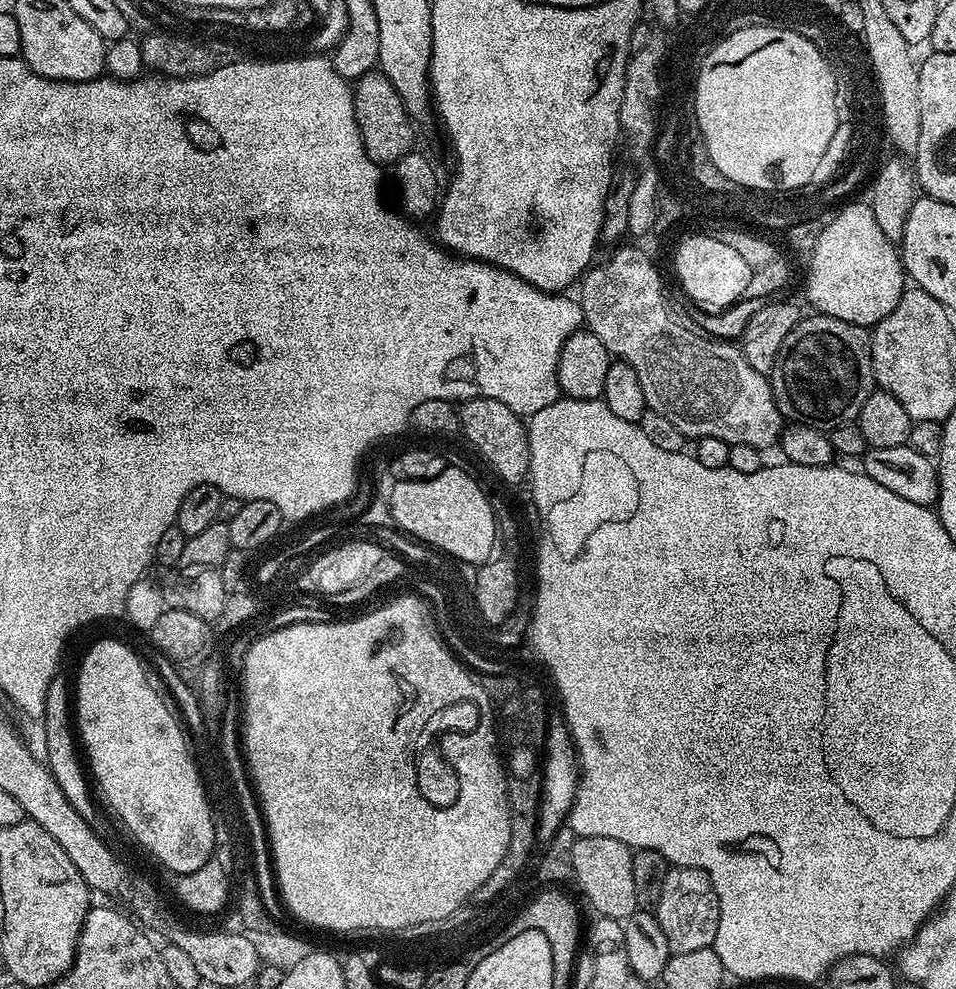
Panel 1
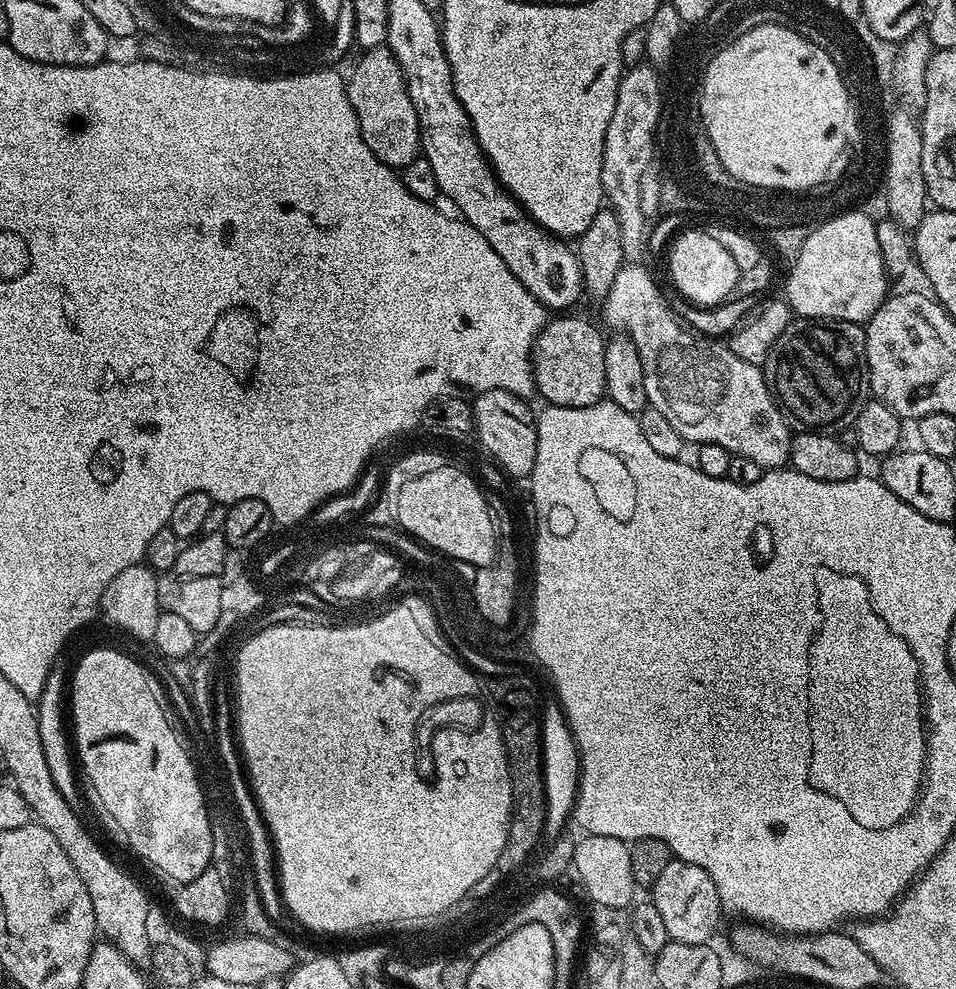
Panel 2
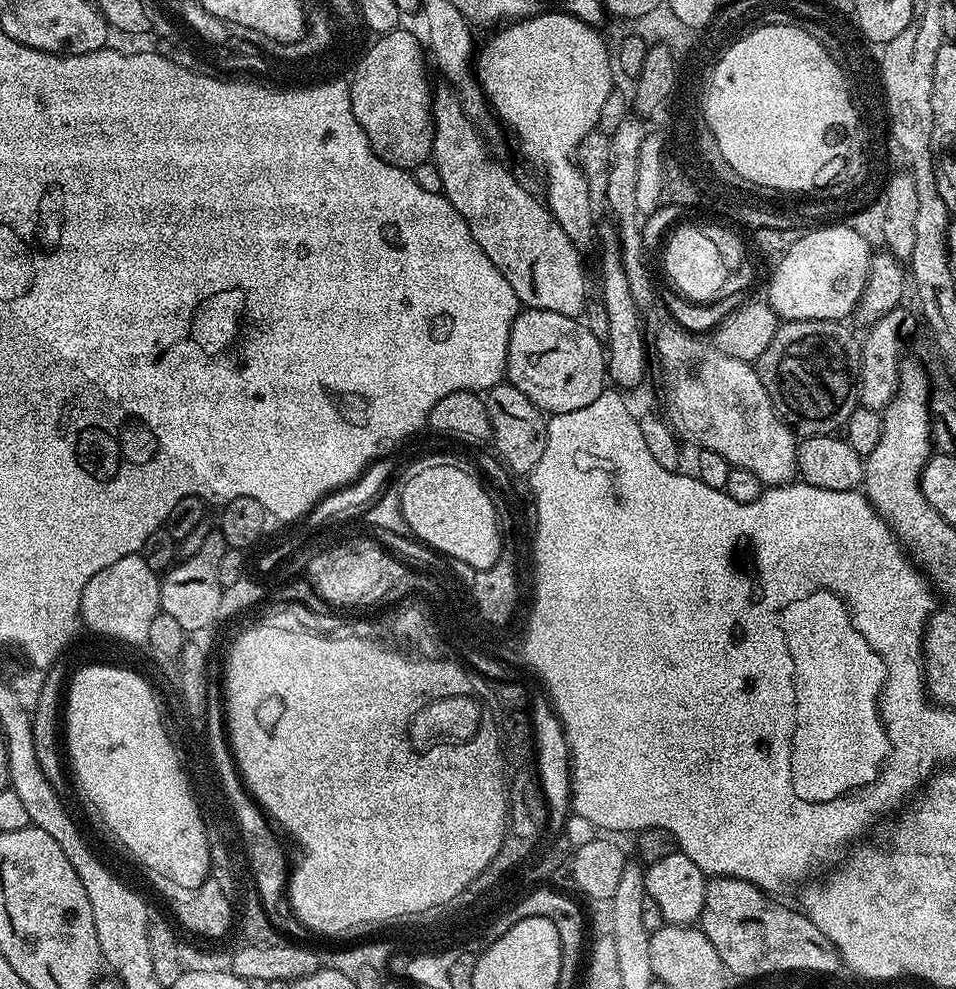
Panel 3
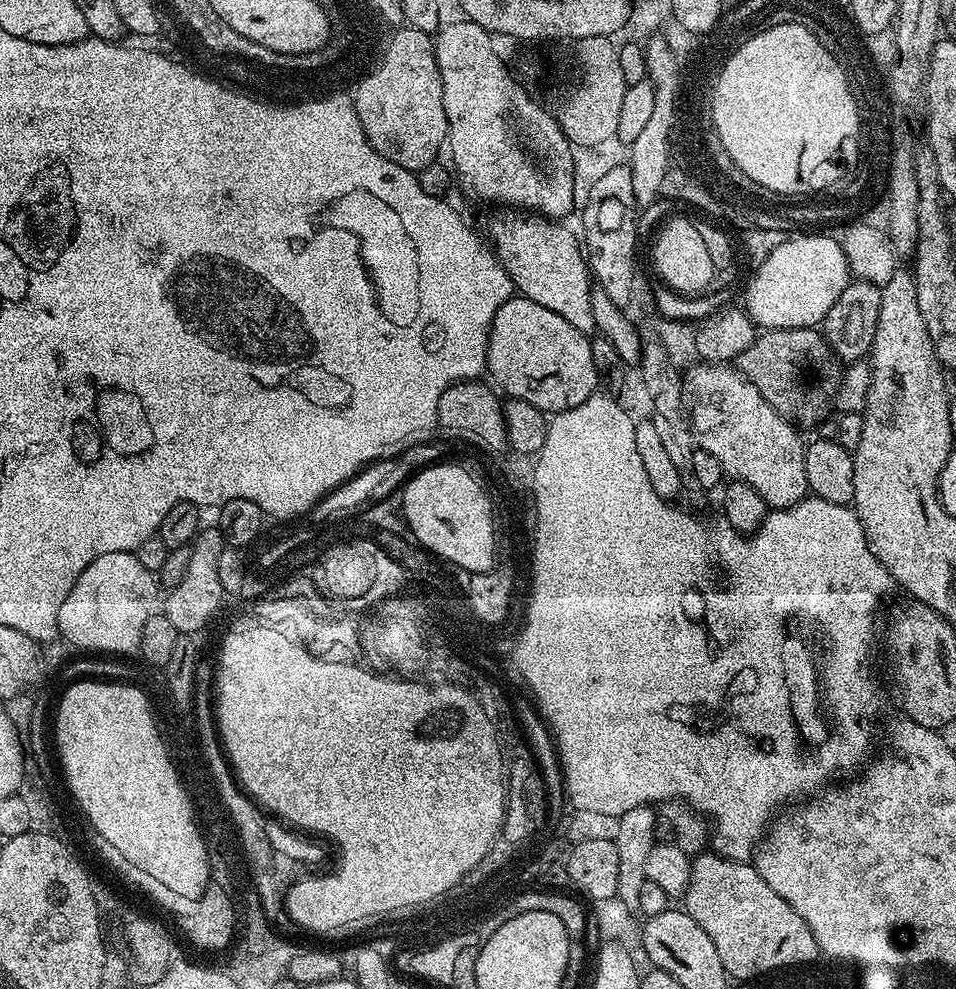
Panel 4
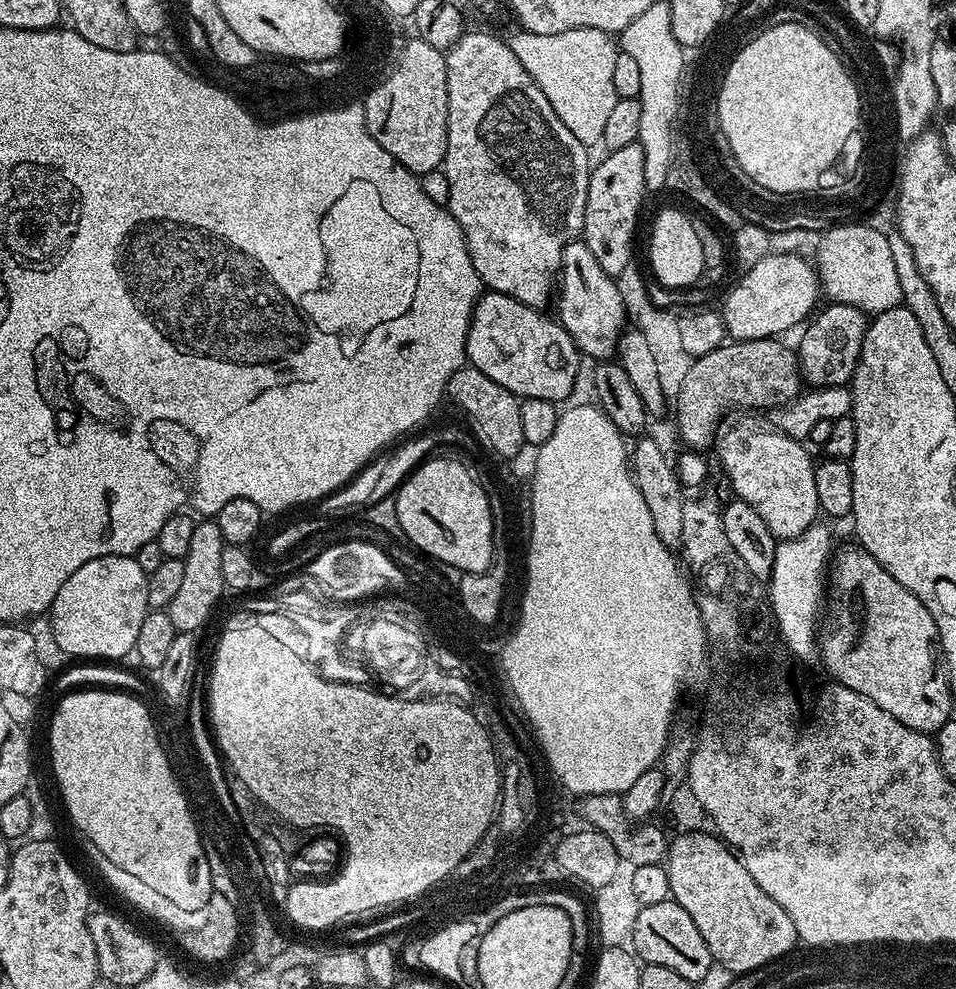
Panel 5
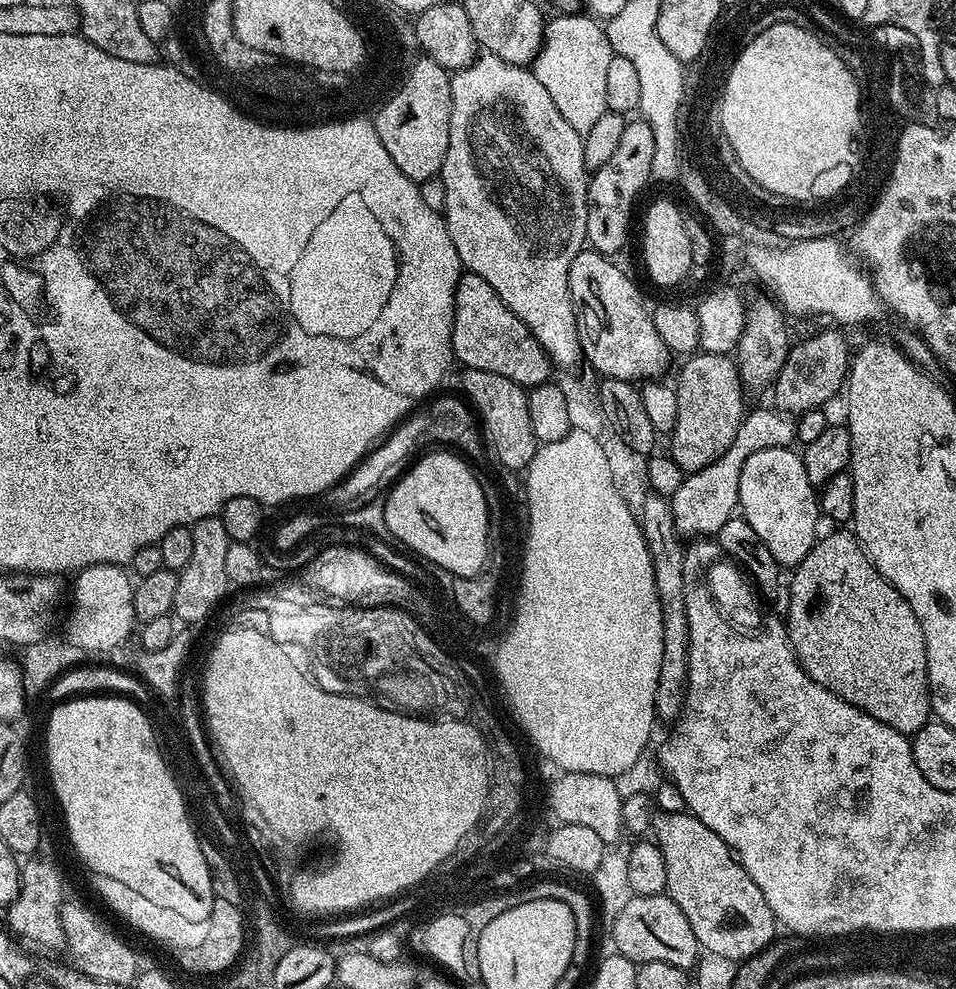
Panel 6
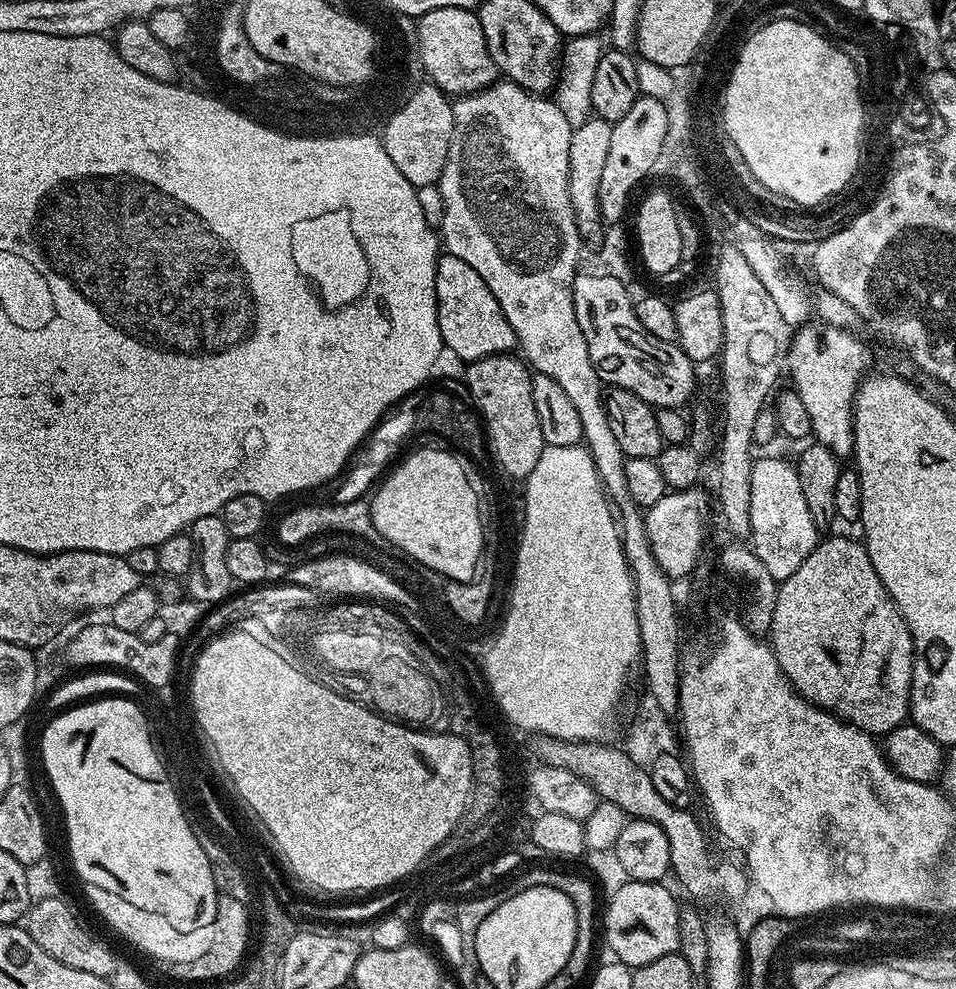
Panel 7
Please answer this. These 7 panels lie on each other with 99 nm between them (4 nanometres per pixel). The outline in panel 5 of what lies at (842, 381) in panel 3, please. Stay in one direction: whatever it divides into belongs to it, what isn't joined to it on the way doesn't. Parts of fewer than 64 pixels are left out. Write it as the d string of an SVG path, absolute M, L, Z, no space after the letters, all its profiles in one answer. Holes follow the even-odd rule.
M780 338L732 340L719 344L710 350L710 354L693 359L681 390L674 399L676 426L689 449L711 449L721 427L720 419L735 404L744 408L740 410L771 410L785 407L801 395L800 362L797 353L793 349L791 352L784 342Z

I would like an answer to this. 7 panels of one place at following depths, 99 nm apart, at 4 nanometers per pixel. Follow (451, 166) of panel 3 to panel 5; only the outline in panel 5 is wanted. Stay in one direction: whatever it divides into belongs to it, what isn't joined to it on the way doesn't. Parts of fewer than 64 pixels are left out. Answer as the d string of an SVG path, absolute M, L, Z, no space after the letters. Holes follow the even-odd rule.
M583 239L571 240L562 254L554 308L555 304L560 324L585 357L593 356L593 361L603 362L617 355L618 341L626 323L622 294L615 279L598 266L598 258L590 254L590 246L586 246Z

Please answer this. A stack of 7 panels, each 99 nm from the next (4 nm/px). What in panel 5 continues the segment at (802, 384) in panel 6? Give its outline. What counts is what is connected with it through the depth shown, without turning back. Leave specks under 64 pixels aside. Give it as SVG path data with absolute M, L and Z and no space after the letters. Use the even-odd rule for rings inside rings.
M833 302L825 303L825 308L821 307L807 321L804 333L800 336L800 348L798 347L798 359L800 362L800 374L805 385L817 388L838 388L847 385L856 372L856 367L860 361L860 351L864 335L868 329L869 317L863 310L852 305L838 304Z

